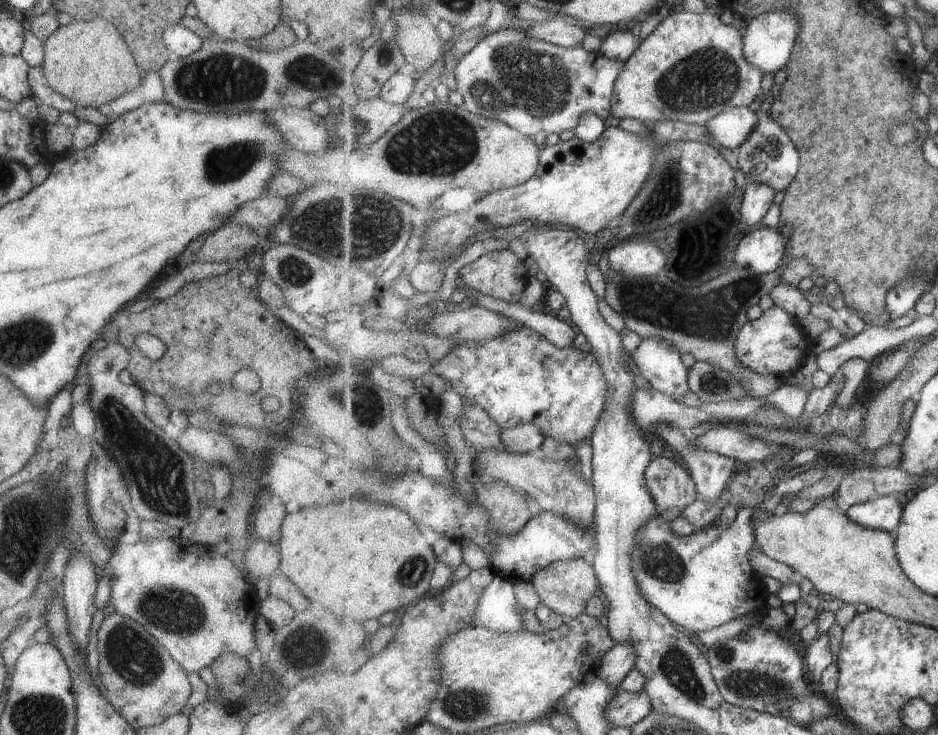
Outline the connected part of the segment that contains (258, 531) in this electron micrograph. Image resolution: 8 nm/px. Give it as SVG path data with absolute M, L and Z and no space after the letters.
M271 496L255 511L253 520L254 539L277 543L280 537L280 524L286 515L285 507L277 497Z

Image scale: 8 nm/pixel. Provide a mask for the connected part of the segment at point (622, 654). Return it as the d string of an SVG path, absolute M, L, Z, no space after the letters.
M616 642L615 648L607 652L602 666L598 668L598 676L618 688L635 668L635 660L637 660L637 650L633 648L633 644Z

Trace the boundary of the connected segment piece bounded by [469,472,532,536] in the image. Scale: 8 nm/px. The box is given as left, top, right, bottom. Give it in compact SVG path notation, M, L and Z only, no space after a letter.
M475 472L469 476L479 492L479 502L491 514L490 525L499 528L503 536L519 534L532 518L527 502L527 497L531 496L503 481L486 479Z

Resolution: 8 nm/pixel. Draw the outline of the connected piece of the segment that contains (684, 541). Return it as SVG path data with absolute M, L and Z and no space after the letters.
M743 508L743 510L740 510L737 515L737 520L735 520L735 524L733 524L731 528L727 528L727 530L723 530L723 528L716 524L714 526L699 529L697 532L690 534L689 536L677 536L677 534L673 534L671 524L662 520L659 514L655 514L653 520L651 520L647 526L641 528L641 534L639 534L639 546L637 546L635 552L631 554L631 556L634 556L635 578L637 578L639 584L641 584L643 596L645 596L653 606L656 606L661 612L664 612L667 619L671 619L675 624L679 625L690 634L713 630L713 628L723 626L723 623L727 624L727 622L733 622L733 620L737 620L737 618L755 618L755 620L758 621L756 624L760 624L761 618L767 608L769 608L767 600L770 594L767 592L765 582L761 579L762 575L754 572L750 560L748 559L748 553L756 542L756 536L754 535L756 532L753 532L753 528L751 528L753 512L755 512L754 508Z

